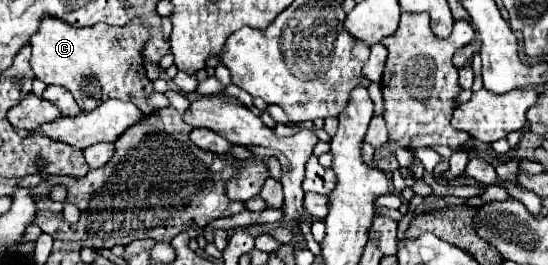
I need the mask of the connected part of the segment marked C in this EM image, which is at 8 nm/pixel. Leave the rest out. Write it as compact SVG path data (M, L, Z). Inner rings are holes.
M42 17L38 31L30 37L30 67L40 81L68 89L84 111L92 111L108 97L114 97L132 101L144 113L152 113L154 109L146 105L146 95L150 95L154 89L140 59L146 39L148 31L140 23L126 27L110 27L98 23L96 27L84 29L74 27L58 17Z

